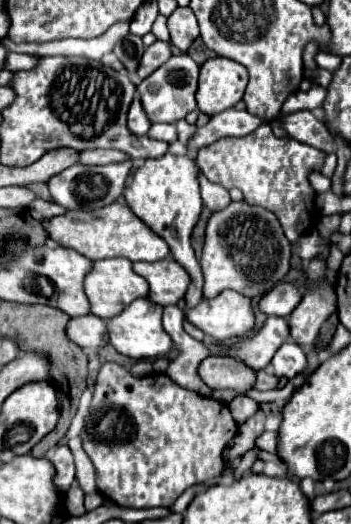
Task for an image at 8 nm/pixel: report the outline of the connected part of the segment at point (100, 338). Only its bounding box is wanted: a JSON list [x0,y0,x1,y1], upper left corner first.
[66,315,108,349]

